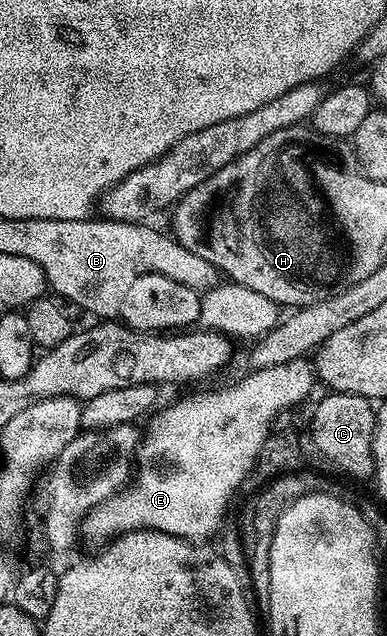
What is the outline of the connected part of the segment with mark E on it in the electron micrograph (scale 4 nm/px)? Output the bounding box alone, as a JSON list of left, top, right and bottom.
[80,358,318,545]

